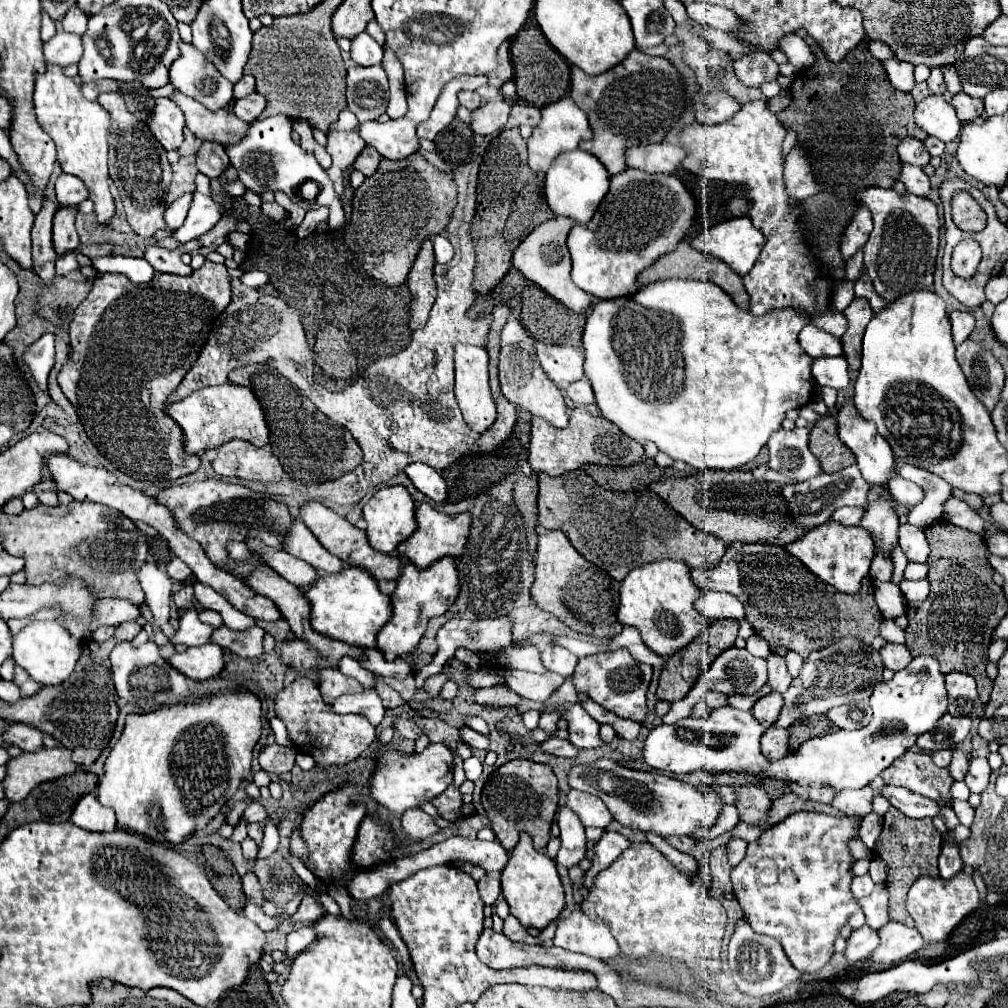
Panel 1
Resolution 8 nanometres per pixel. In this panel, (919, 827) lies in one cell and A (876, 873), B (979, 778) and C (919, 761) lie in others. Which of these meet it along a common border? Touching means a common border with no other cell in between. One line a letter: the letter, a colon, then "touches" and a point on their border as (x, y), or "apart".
A: touches (884, 862)
B: apart
C: apart

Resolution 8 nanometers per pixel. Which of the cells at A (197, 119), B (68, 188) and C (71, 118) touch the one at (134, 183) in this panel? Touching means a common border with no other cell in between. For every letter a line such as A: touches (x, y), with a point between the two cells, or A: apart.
A: apart
B: apart
C: touches (109, 119)

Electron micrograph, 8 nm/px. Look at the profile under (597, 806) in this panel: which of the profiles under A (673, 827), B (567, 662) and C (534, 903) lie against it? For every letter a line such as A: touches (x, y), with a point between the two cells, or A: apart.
A: touches (597, 797)
B: apart
C: apart

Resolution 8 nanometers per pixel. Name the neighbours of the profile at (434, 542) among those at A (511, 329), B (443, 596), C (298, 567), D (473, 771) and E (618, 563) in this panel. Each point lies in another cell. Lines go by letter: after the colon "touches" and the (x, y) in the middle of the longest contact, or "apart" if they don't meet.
A: apart
B: touches (432, 563)
C: apart
D: apart
E: apart

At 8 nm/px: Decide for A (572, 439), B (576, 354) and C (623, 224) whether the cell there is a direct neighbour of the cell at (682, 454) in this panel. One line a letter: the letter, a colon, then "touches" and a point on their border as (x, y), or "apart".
A: touches (621, 430)
B: touches (583, 353)
C: touches (620, 297)

